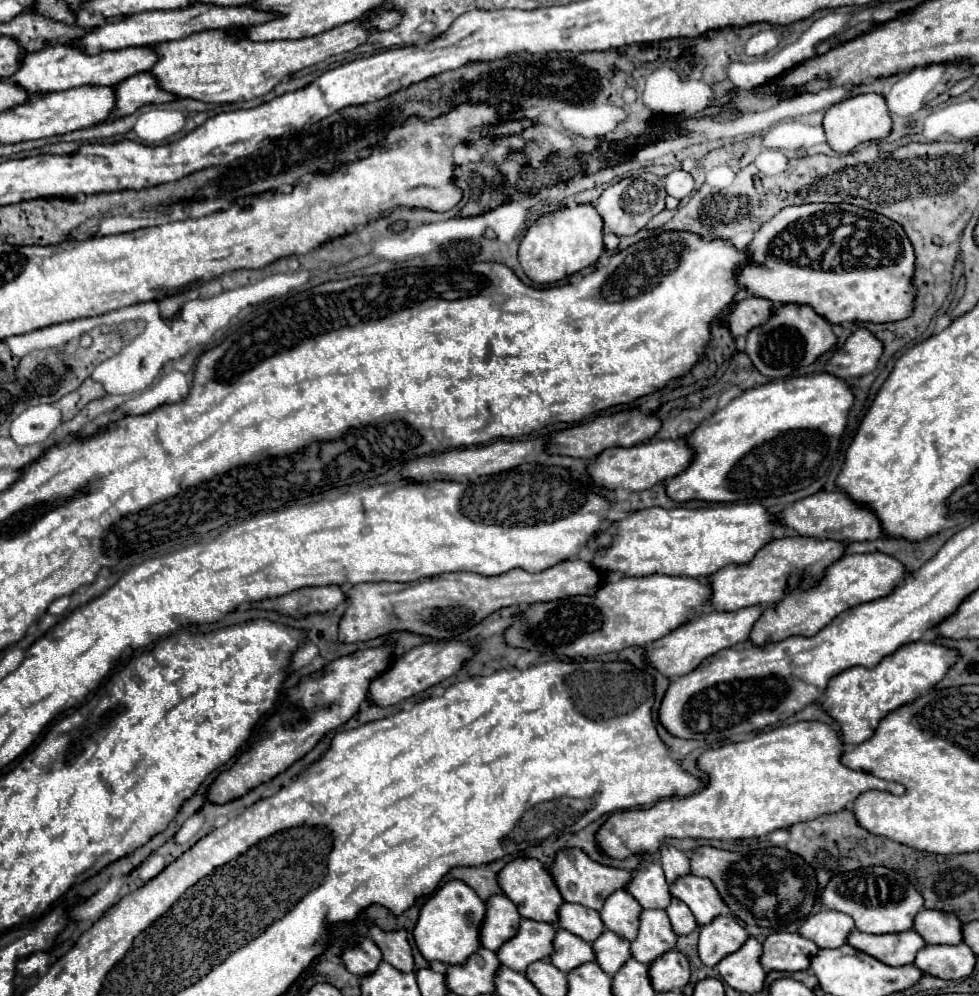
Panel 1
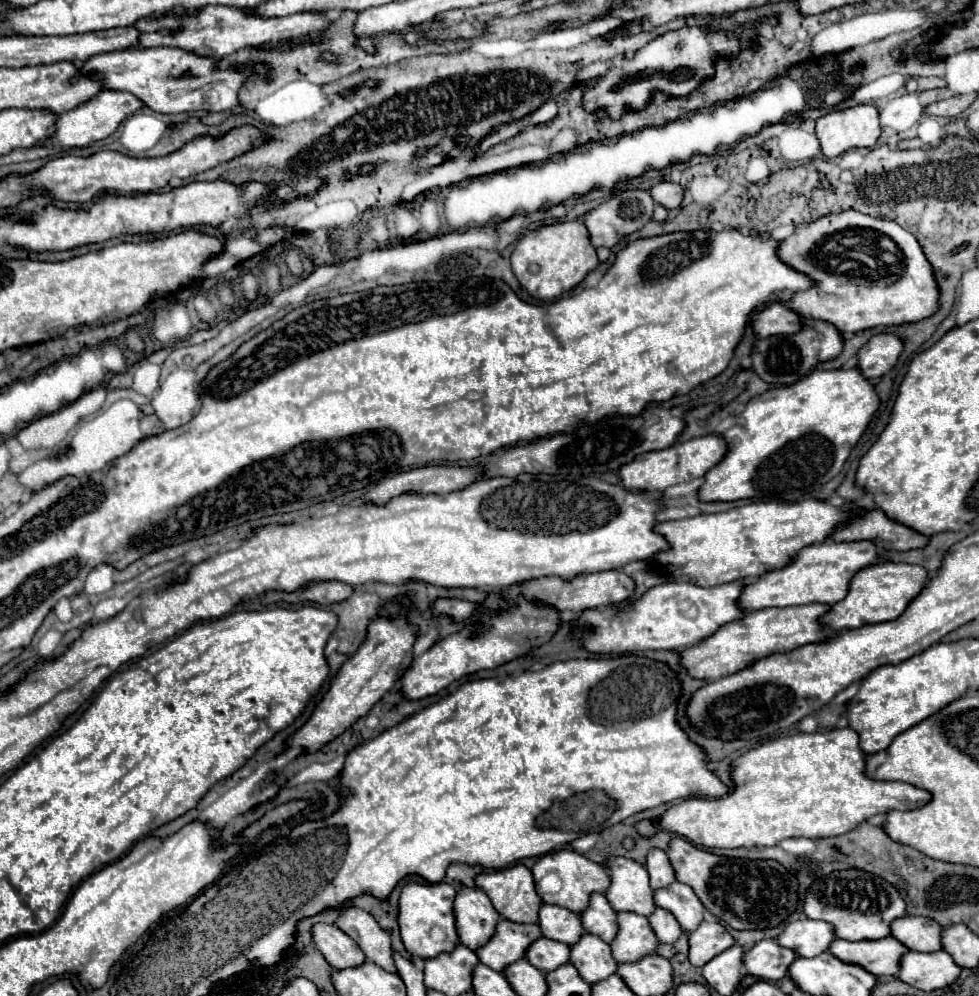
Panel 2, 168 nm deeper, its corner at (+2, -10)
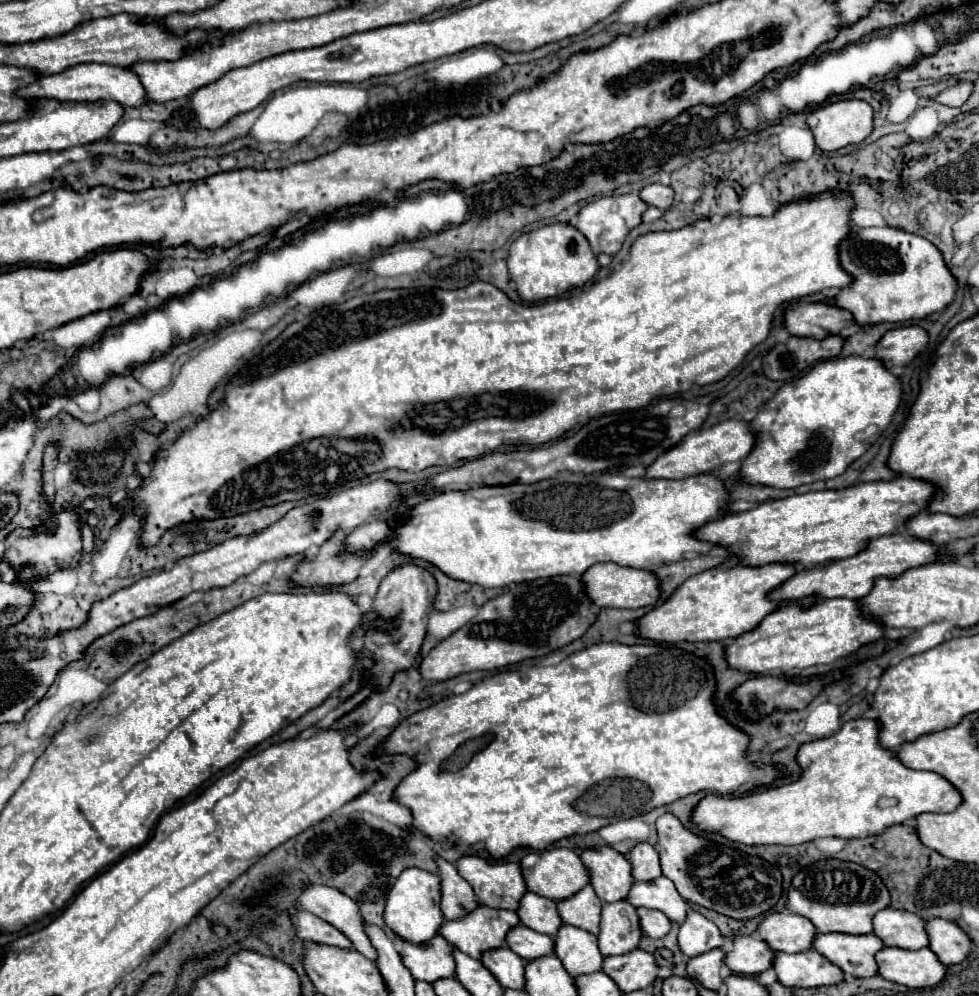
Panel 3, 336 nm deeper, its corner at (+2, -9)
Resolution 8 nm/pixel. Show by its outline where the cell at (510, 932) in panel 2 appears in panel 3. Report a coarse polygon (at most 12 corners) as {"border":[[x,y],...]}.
{"border":[[477,907],[439,935],[469,957],[505,947],[515,911]]}

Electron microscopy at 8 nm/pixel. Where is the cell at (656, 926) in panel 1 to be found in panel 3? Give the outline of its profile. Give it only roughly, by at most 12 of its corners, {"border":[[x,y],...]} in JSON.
{"border":[[603,905],[597,935],[601,955],[629,953],[643,933],[633,905]]}

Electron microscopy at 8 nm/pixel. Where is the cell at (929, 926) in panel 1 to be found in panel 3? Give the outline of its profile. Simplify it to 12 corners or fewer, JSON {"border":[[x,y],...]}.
{"border":[[885,907],[873,933],[885,947],[927,947],[925,923],[909,911]]}

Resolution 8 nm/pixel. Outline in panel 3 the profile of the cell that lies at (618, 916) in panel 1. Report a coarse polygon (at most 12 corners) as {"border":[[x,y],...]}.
{"border":[[591,885],[557,901],[563,923],[599,933],[599,909]]}

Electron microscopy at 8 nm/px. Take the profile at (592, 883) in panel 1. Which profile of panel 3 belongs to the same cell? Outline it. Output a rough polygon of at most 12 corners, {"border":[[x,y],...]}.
{"border":[[571,849],[521,859],[529,891],[559,901],[589,883]]}

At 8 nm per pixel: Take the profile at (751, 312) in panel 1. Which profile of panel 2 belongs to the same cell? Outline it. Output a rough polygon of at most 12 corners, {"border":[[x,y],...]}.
{"border":[[769,304],[751,318],[755,336],[793,334],[799,316]]}

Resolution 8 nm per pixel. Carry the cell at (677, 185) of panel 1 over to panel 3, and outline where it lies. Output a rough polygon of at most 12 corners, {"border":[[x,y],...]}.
{"border":[[645,185],[639,197],[661,211],[673,203],[673,189]]}

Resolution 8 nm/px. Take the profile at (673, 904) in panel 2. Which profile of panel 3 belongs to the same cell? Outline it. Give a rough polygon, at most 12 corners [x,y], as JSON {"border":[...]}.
{"border":[[667,877],[635,881],[627,901],[683,923],[689,909]]}

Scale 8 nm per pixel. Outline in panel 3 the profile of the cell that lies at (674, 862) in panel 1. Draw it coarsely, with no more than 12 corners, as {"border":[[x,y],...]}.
{"border":[[637,843],[627,859],[635,881],[661,875],[659,853],[649,843]]}

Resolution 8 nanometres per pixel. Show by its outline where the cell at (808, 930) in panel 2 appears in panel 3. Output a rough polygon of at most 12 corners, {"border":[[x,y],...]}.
{"border":[[769,911],[755,931],[773,951],[801,953],[815,927],[789,911]]}

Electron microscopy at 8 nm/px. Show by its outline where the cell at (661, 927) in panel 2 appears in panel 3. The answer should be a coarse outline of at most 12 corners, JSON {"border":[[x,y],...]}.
{"border":[[647,907],[637,909],[643,935],[659,939],[671,921]]}

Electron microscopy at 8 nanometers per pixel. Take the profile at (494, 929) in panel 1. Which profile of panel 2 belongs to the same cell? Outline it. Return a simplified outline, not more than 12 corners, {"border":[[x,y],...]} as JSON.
{"border":[[459,888],[459,940],[471,950],[493,938],[501,914],[479,888]]}

